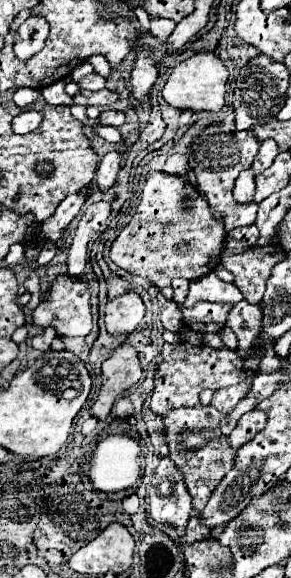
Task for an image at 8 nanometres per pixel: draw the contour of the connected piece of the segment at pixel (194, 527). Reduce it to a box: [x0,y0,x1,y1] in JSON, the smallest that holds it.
[186,516,210,544]

